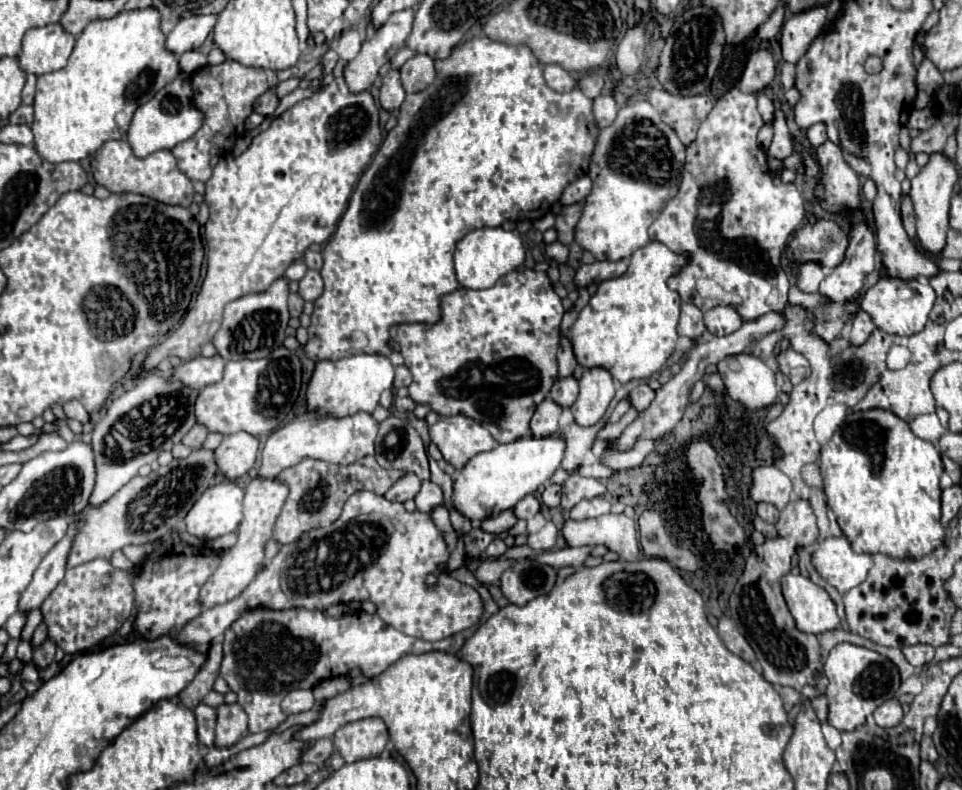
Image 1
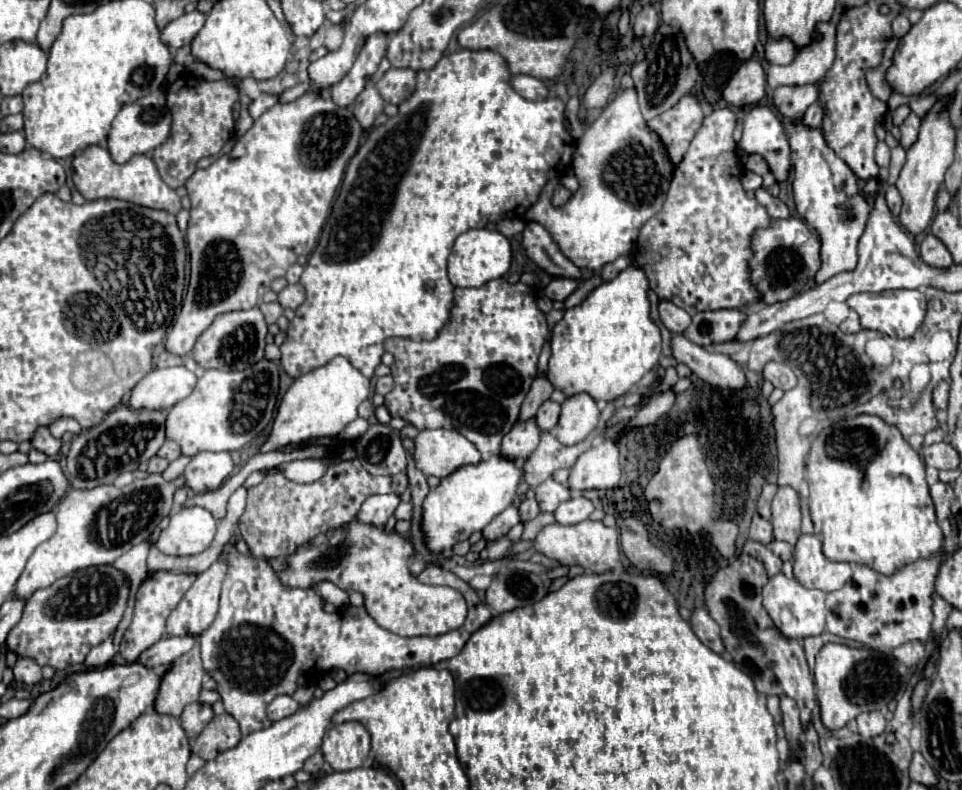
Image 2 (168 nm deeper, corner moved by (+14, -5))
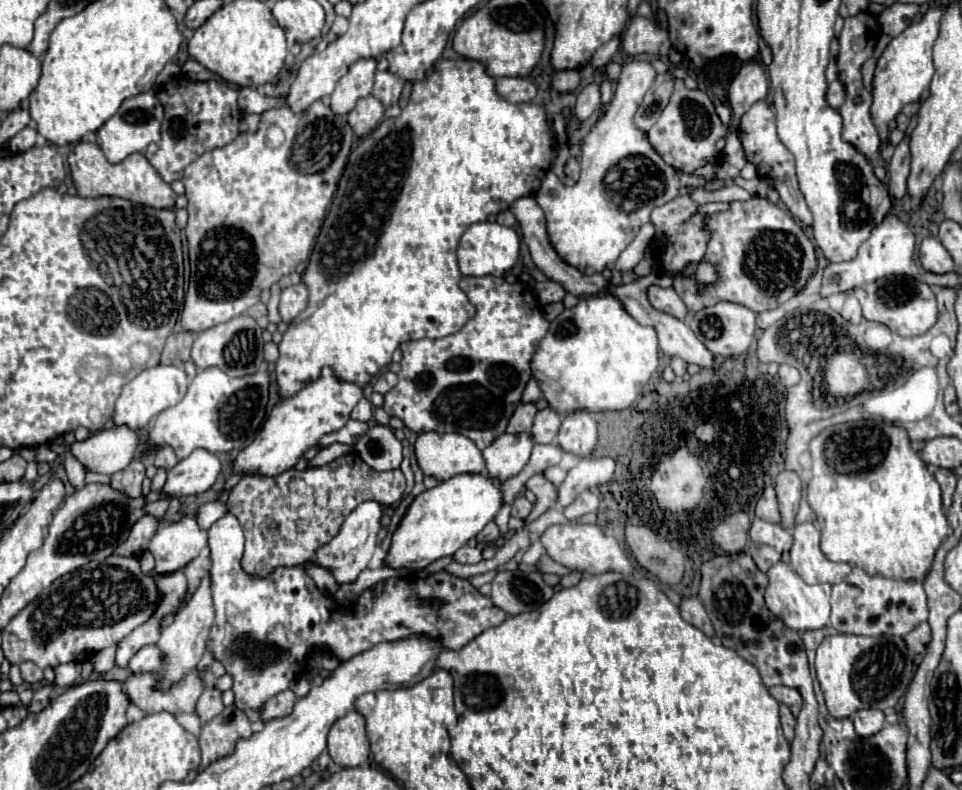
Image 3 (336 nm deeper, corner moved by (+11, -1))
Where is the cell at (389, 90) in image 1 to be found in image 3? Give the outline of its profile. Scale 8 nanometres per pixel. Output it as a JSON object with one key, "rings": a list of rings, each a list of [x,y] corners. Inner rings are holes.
{"rings":[[[369,95],[357,101],[355,109],[347,115],[347,123],[351,125],[355,137],[365,137],[381,123],[383,113],[383,105],[373,95]]]}

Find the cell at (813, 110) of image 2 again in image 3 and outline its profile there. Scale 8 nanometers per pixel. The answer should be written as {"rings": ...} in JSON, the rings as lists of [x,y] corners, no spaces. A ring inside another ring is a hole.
{"rings":[[[837,79],[837,81],[833,81],[833,83],[829,85],[829,89],[827,89],[827,103],[837,109],[837,107],[843,105],[843,101],[845,101],[845,85]]]}

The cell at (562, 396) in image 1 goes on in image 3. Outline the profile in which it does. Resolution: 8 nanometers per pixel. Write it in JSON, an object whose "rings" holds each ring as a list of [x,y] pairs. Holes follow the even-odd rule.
{"rings":[[[543,409],[535,415],[535,423],[531,429],[531,439],[535,443],[553,443],[557,433],[559,433],[559,425],[561,425],[561,417],[559,413],[555,413],[553,409]]]}

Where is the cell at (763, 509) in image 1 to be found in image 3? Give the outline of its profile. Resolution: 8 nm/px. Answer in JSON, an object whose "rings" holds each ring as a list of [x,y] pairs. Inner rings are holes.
{"rings":[[[755,519],[751,527],[751,539],[755,543],[765,543],[775,547],[779,553],[791,549],[791,533],[785,531],[781,525],[767,523],[763,519]]]}

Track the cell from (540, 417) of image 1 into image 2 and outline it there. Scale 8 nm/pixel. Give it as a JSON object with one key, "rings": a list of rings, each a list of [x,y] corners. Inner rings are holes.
{"rings":[[[536,419],[518,421],[504,437],[500,453],[508,453],[508,457],[516,457],[516,459],[526,459],[528,453],[536,449],[538,441],[540,441],[540,429],[536,425]]]}

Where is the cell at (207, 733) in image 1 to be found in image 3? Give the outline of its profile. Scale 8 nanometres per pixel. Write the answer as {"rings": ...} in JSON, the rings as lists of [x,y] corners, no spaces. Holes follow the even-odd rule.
{"rings":[[[205,687],[205,691],[201,693],[199,701],[197,701],[197,709],[195,713],[199,715],[201,721],[209,721],[211,717],[219,715],[223,711],[223,701],[221,701],[221,691],[215,687]]]}

